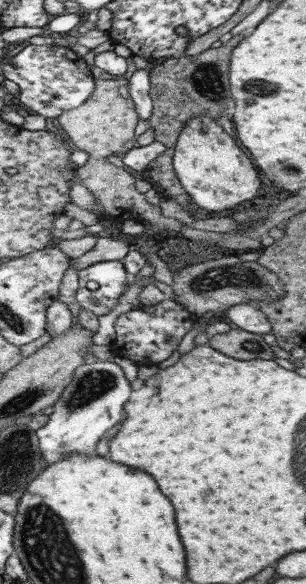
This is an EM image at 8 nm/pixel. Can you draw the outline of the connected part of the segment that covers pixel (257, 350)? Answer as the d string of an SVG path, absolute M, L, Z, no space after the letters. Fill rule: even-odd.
M230 329L226 334L214 334L207 344L216 352L236 360L276 359L270 345L264 343L263 335L248 333L241 329Z

